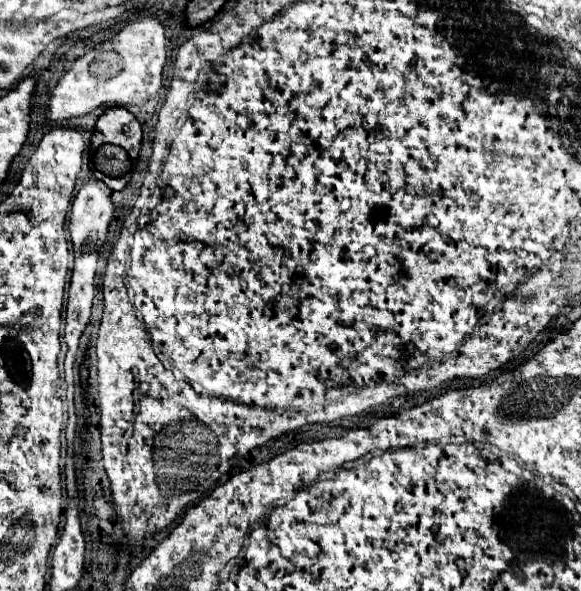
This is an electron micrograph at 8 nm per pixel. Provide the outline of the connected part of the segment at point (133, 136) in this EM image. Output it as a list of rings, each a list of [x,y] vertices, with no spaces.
[[[108,108],[96,122],[94,134],[102,134],[104,142],[120,146],[128,152],[132,160],[136,160],[140,142],[142,142],[142,130],[134,114],[130,114],[126,108]]]

